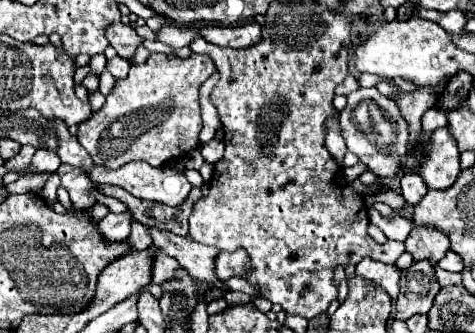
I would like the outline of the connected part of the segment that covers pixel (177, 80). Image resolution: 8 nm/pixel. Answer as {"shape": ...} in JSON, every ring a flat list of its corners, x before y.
{"shape":[[151,53,151,57,137,65,133,63,127,79,117,81,113,91,107,95,101,111,93,113,87,121,79,125,79,141,91,153,97,165,117,169,129,161,147,161,153,167,163,167,177,159,187,157,187,153,199,147,201,131,201,107,199,107,199,87,215,71,215,63,207,55,191,55,189,59,179,59,173,55]]}

